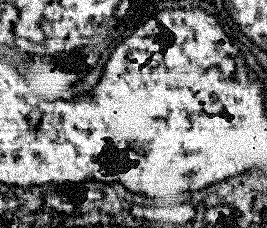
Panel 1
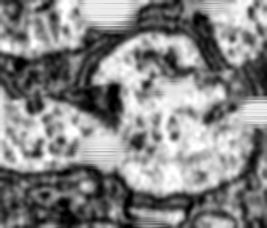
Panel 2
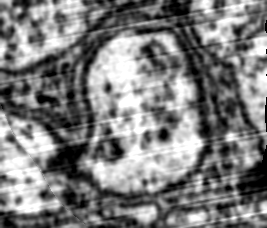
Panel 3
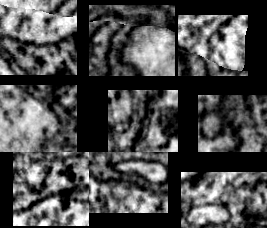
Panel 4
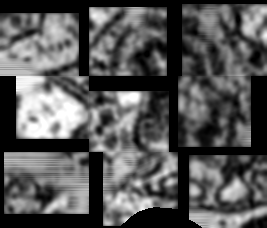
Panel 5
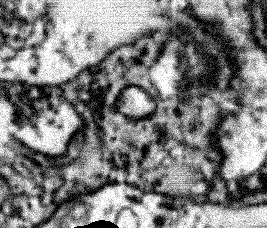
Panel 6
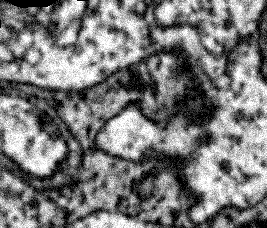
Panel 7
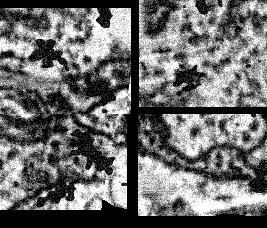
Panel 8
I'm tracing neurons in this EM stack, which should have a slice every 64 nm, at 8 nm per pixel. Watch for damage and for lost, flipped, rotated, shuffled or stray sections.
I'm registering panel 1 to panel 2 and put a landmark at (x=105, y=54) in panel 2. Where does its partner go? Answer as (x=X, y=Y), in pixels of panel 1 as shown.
(x=125, y=44)

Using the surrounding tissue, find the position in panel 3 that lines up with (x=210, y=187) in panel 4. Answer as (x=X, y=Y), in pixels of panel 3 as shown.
(x=188, y=188)

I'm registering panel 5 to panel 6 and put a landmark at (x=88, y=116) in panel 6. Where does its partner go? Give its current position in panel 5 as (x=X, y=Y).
(x=84, y=105)

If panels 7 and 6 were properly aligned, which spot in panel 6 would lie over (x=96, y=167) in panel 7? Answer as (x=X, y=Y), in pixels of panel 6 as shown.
(x=102, y=135)

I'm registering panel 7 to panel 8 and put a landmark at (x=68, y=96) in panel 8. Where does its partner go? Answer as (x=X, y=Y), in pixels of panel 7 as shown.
(x=79, y=106)

